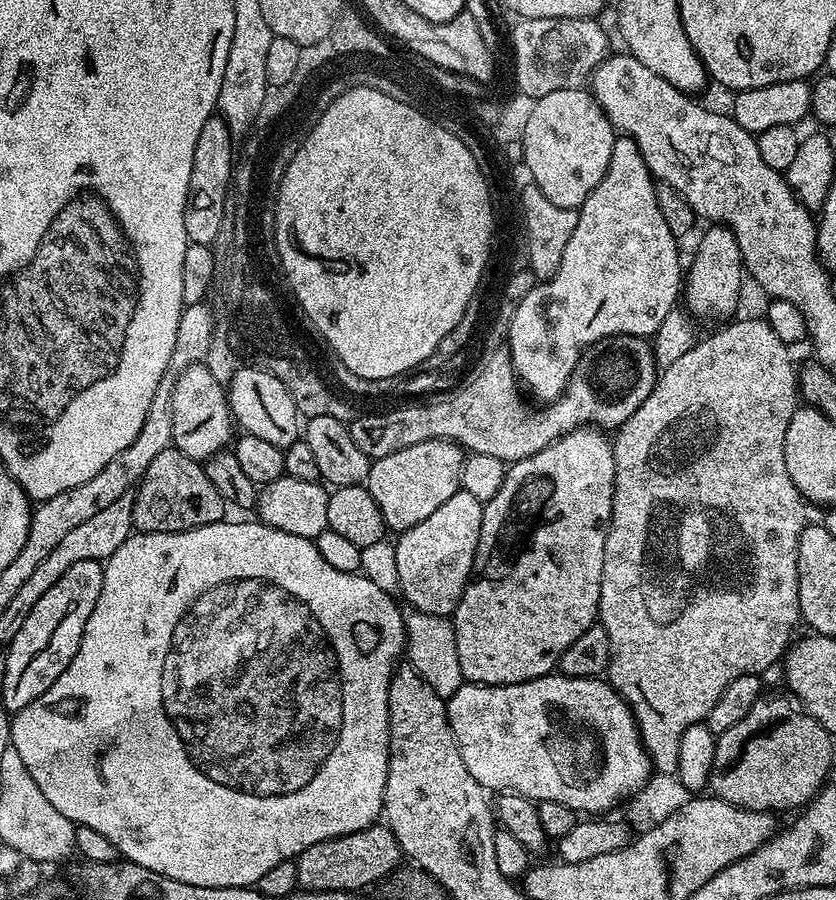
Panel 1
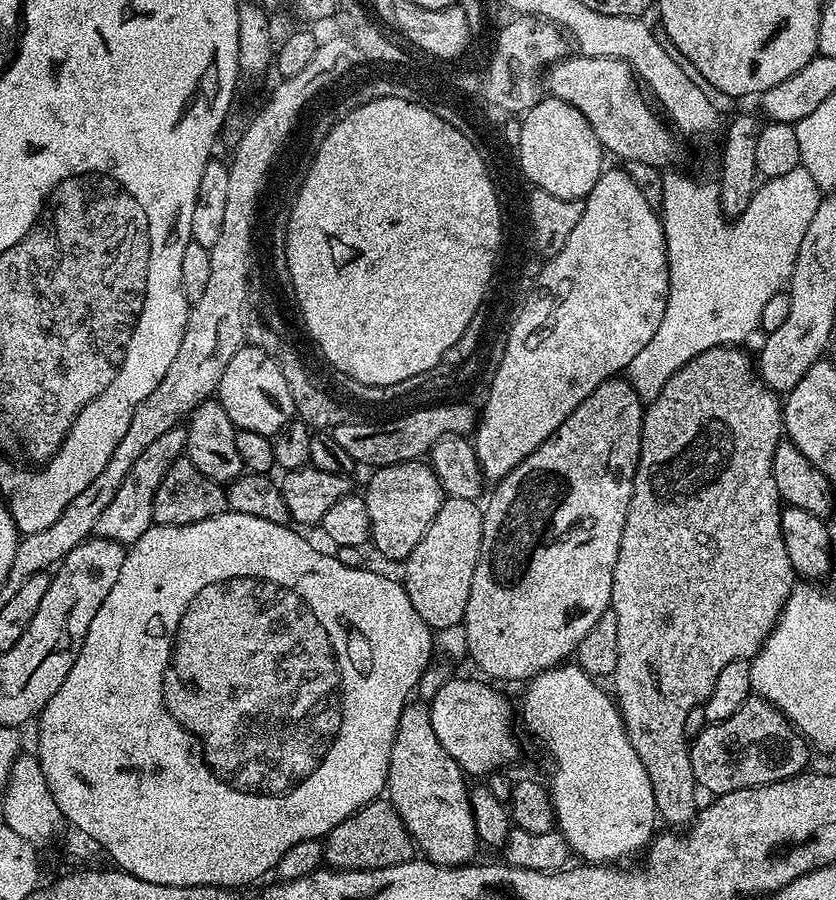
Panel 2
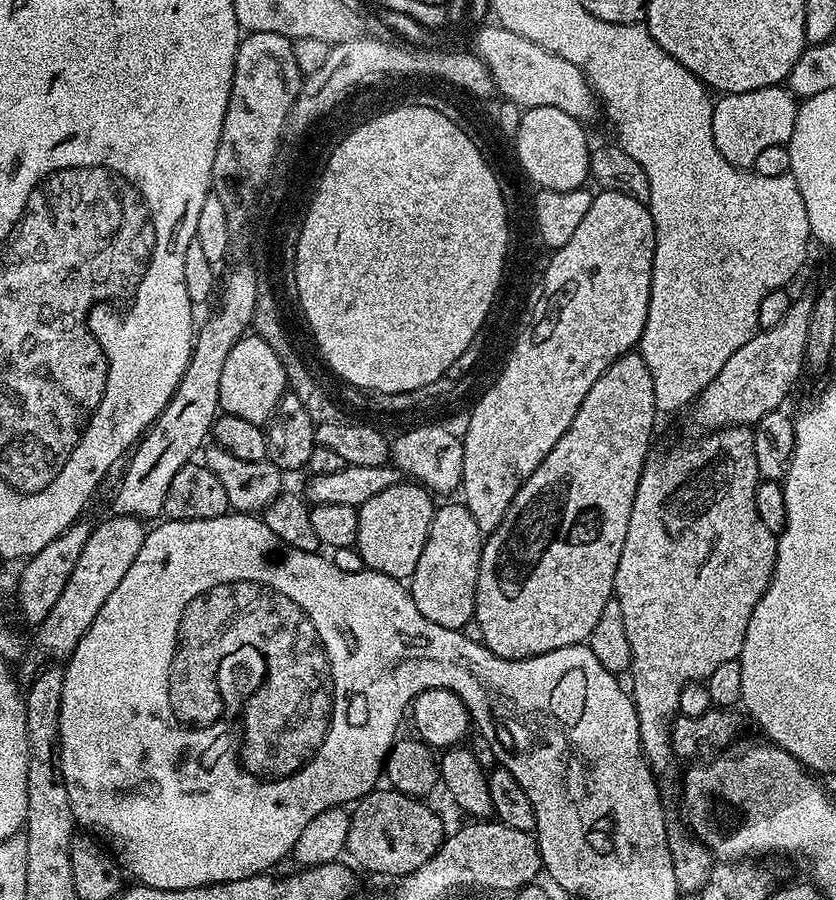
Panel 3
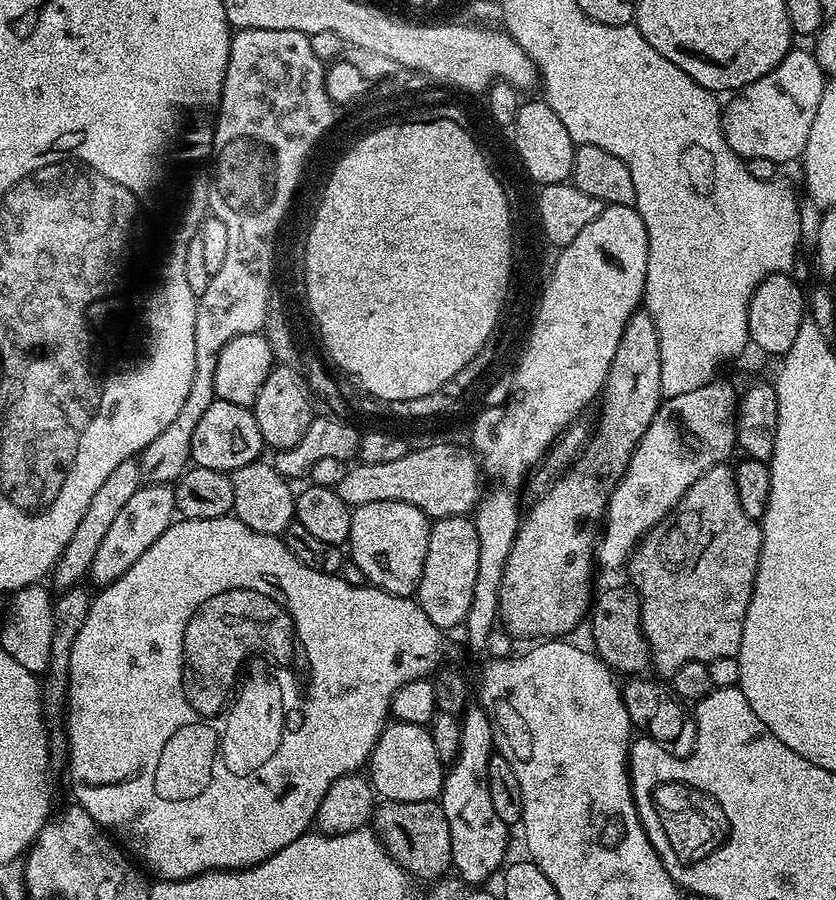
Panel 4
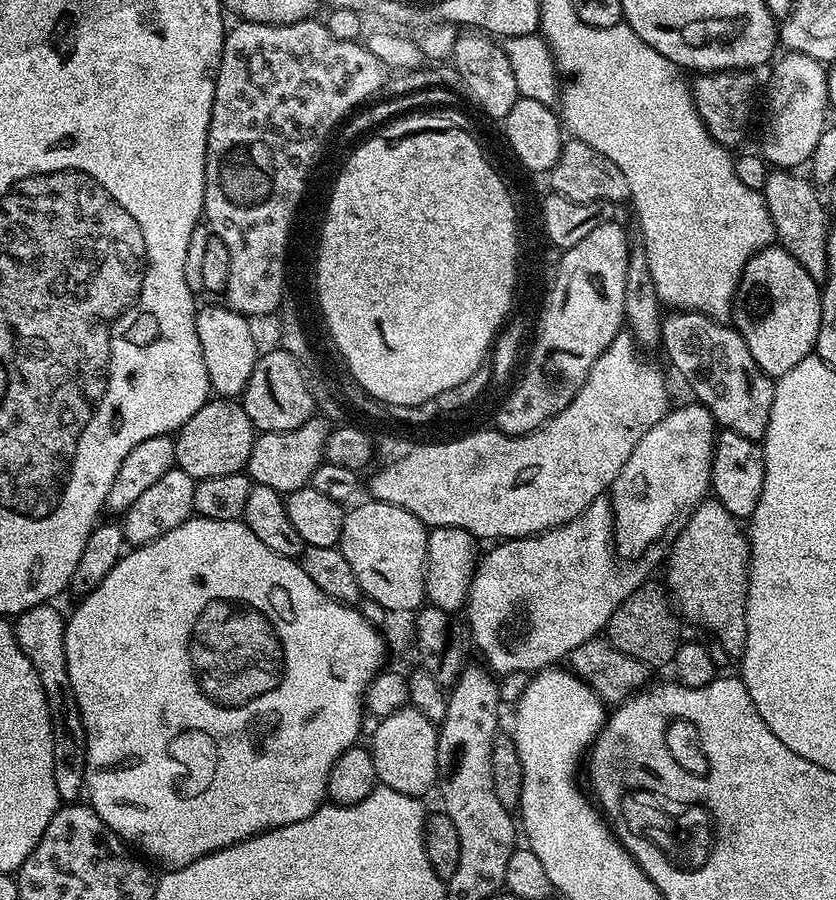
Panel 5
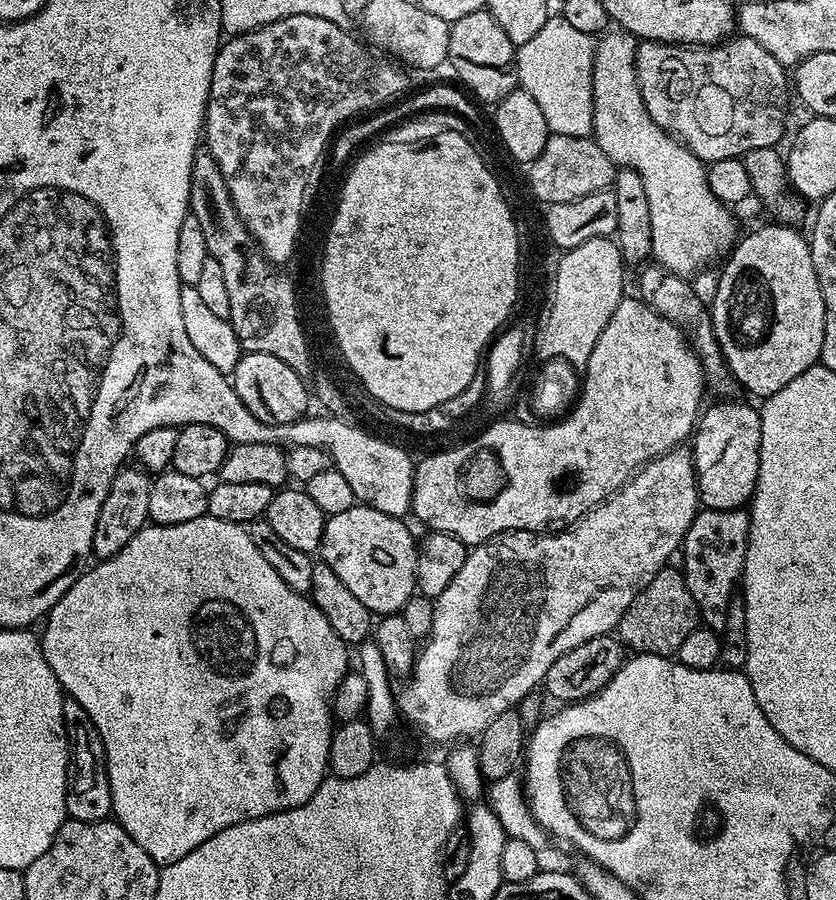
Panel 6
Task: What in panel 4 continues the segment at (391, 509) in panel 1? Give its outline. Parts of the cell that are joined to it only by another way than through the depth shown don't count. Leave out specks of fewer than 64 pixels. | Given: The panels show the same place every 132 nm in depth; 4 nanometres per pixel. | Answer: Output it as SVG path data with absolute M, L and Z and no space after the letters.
M370 502L353 511L346 548L371 587L411 597L424 573L429 538L430 517L418 506L410 506L410 502Z

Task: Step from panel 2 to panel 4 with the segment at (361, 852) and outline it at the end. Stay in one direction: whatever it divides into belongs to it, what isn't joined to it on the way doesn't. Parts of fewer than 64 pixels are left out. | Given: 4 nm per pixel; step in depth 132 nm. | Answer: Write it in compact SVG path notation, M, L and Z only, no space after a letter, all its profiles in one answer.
M383 801L373 813L372 826L387 852L415 879L436 880L451 869L450 826L439 801Z

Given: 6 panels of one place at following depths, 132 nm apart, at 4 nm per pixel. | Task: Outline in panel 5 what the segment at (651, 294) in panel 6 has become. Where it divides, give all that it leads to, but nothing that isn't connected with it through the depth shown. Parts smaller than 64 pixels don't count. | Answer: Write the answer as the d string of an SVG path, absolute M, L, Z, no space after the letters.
M672 310L660 321L660 344L669 362L676 367L677 374L692 387L696 395L693 397L710 410L713 420L721 429L742 434L742 438L763 441L770 422L770 410L774 406L776 386L773 377L767 376L758 362L754 362L742 334L731 323L718 321L701 312Z

